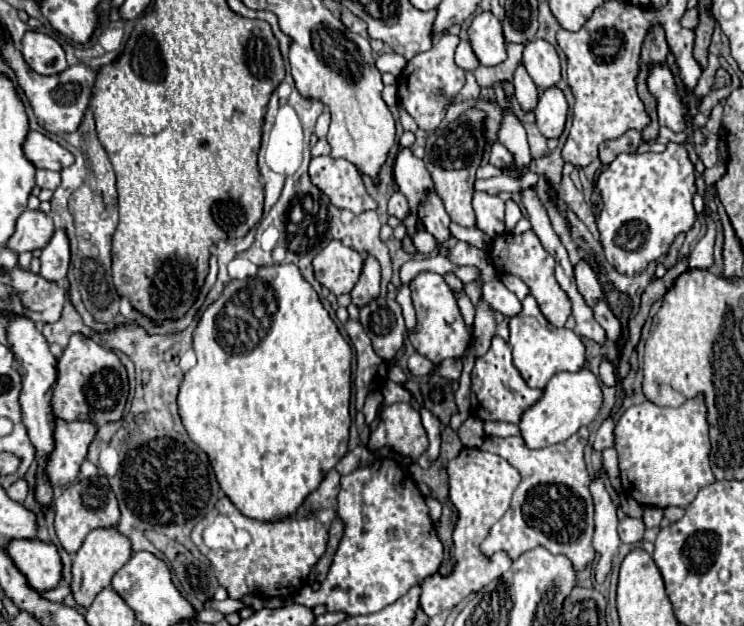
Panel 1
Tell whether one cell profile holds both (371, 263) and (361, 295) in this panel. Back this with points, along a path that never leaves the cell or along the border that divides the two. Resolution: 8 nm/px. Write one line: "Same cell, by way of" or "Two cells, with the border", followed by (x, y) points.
Same cell, by way of (371, 280)

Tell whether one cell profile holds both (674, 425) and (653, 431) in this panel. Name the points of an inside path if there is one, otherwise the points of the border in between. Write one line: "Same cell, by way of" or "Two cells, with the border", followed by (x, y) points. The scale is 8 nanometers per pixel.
Same cell, by way of (663, 426)

